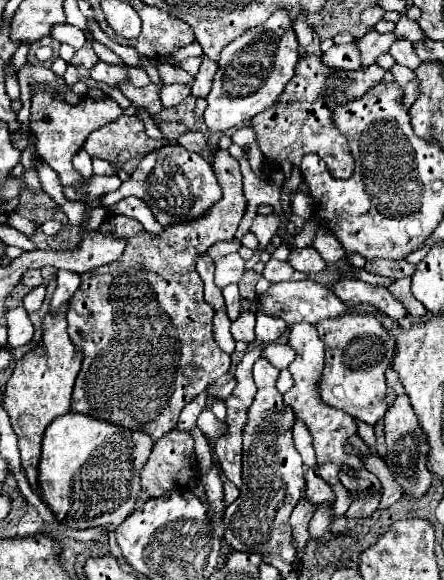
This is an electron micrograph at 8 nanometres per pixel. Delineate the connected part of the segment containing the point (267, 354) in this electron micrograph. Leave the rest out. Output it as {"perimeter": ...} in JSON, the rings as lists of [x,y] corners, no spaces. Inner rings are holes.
{"perimeter":[[[272,343],[262,351],[262,357],[268,359],[272,365],[276,365],[278,369],[286,369],[290,365],[290,361],[294,360],[296,353],[284,343]]]}

